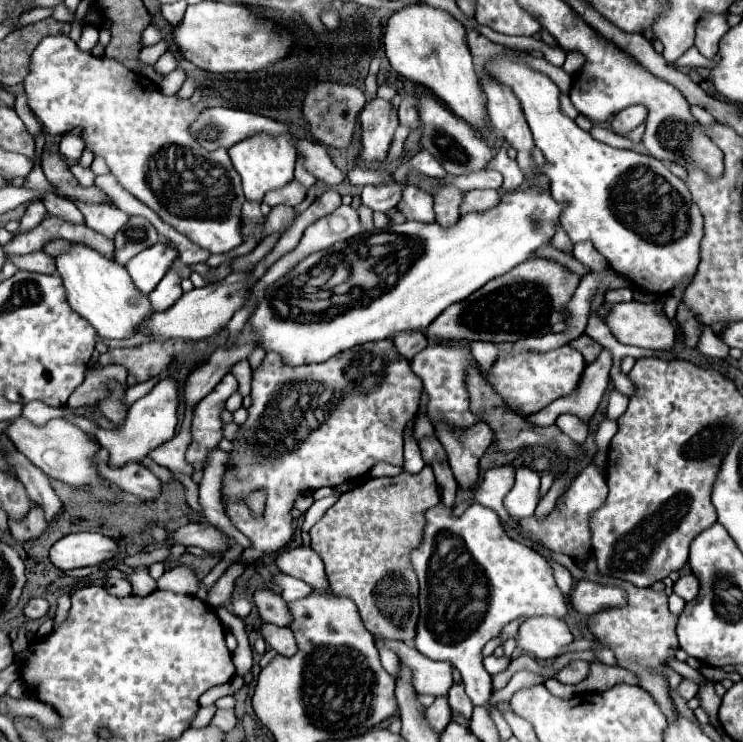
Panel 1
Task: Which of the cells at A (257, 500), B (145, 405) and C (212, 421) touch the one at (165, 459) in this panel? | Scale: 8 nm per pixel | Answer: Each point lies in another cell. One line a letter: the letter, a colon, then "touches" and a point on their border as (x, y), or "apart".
A: apart
B: touches (160, 444)
C: touches (191, 440)

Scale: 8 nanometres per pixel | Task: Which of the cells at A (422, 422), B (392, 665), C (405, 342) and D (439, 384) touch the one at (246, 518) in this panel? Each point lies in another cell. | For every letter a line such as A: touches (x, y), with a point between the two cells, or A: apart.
A: touches (418, 404)
B: apart
C: touches (399, 351)
D: touches (417, 375)

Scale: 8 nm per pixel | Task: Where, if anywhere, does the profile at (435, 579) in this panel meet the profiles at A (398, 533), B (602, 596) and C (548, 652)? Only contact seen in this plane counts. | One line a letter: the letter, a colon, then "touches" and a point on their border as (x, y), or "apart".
A: touches (415, 571)
B: touches (566, 603)
C: touches (546, 615)

